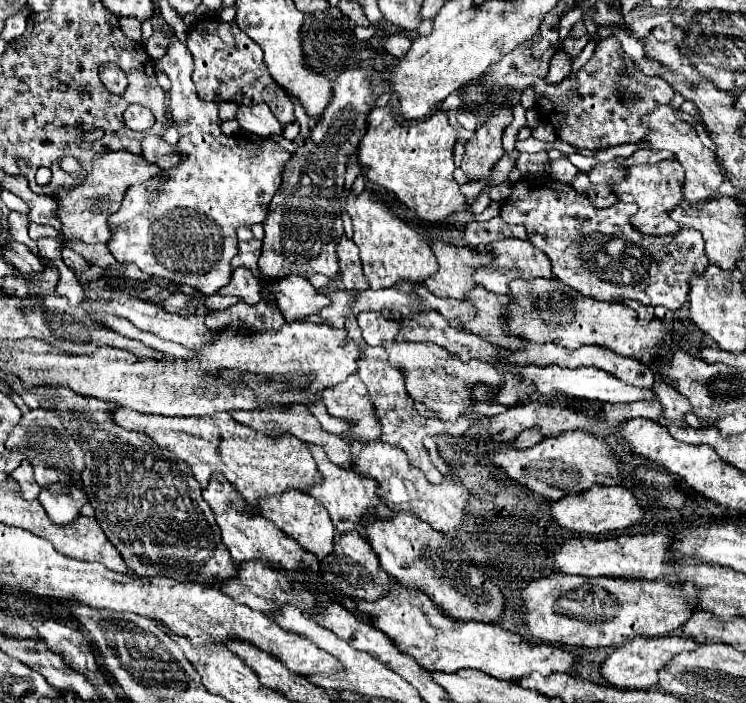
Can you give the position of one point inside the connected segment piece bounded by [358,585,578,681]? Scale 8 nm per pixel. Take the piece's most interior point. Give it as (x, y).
(417, 627)

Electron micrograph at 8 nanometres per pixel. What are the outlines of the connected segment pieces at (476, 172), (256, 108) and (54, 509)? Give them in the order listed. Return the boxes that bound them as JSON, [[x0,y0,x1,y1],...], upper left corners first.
[[460,107,512,181],[236,103,282,137],[40,483,88,525]]

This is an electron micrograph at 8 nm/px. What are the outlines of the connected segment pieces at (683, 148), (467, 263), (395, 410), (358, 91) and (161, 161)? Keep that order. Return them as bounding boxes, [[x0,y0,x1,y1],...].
[[644,105,726,203],[424,243,492,299],[346,317,508,483],[258,67,386,287],[142,135,178,169]]

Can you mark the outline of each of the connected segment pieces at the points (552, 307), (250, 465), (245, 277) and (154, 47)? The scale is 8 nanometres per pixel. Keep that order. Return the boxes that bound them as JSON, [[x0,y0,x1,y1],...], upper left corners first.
[[508,279,668,363],[112,409,320,511],[218,267,262,305],[144,31,170,61]]

